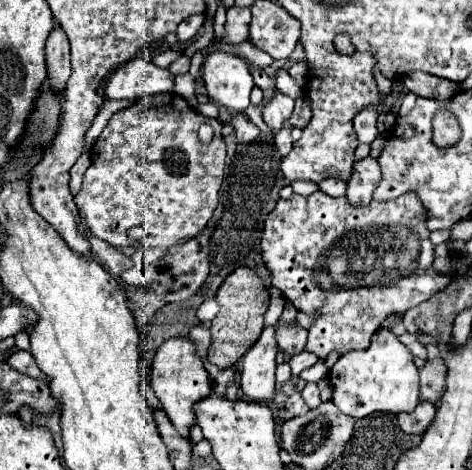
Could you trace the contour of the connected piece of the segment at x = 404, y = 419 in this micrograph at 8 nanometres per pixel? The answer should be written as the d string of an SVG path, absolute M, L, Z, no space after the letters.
M420 401L420 405L410 411L410 413L400 413L398 415L398 423L400 423L400 429L404 433L416 433L416 435L422 435L424 429L430 425L430 421L434 419L434 413L436 413L436 407L434 403L430 401Z

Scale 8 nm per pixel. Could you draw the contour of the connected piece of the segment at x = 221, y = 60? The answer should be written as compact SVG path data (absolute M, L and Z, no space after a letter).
M212 51L202 65L202 79L210 101L226 107L230 113L244 113L250 105L250 91L254 87L252 75L244 59Z

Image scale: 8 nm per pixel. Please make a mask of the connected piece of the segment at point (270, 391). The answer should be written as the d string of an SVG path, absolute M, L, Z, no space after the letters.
M266 327L256 345L244 355L240 371L240 389L246 399L272 401L276 393L276 353L274 327Z

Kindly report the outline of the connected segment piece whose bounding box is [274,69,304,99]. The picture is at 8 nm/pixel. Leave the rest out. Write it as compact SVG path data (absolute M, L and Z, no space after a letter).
M278 69L278 71L276 71L276 75L274 75L274 79L276 79L278 90L289 97L297 99L304 95L303 88L292 81L292 78L290 78L290 75L288 75L288 71L284 71L284 69Z

